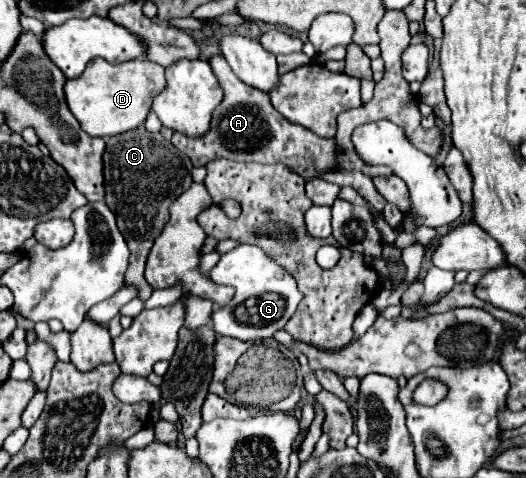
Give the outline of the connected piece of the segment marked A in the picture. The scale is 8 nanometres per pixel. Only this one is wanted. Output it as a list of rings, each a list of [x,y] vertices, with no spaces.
[[[223,56],[211,58],[211,68],[219,78],[219,84],[225,92],[223,102],[217,106],[211,130],[201,138],[187,138],[179,132],[173,134],[173,144],[183,154],[187,154],[193,166],[205,166],[215,158],[227,158],[235,162],[257,162],[257,164],[285,164],[295,174],[311,180],[323,172],[331,172],[337,164],[335,140],[321,138],[313,134],[309,128],[299,126],[283,118],[269,102],[269,96],[257,88],[243,84],[235,72],[231,72],[229,64]]]

